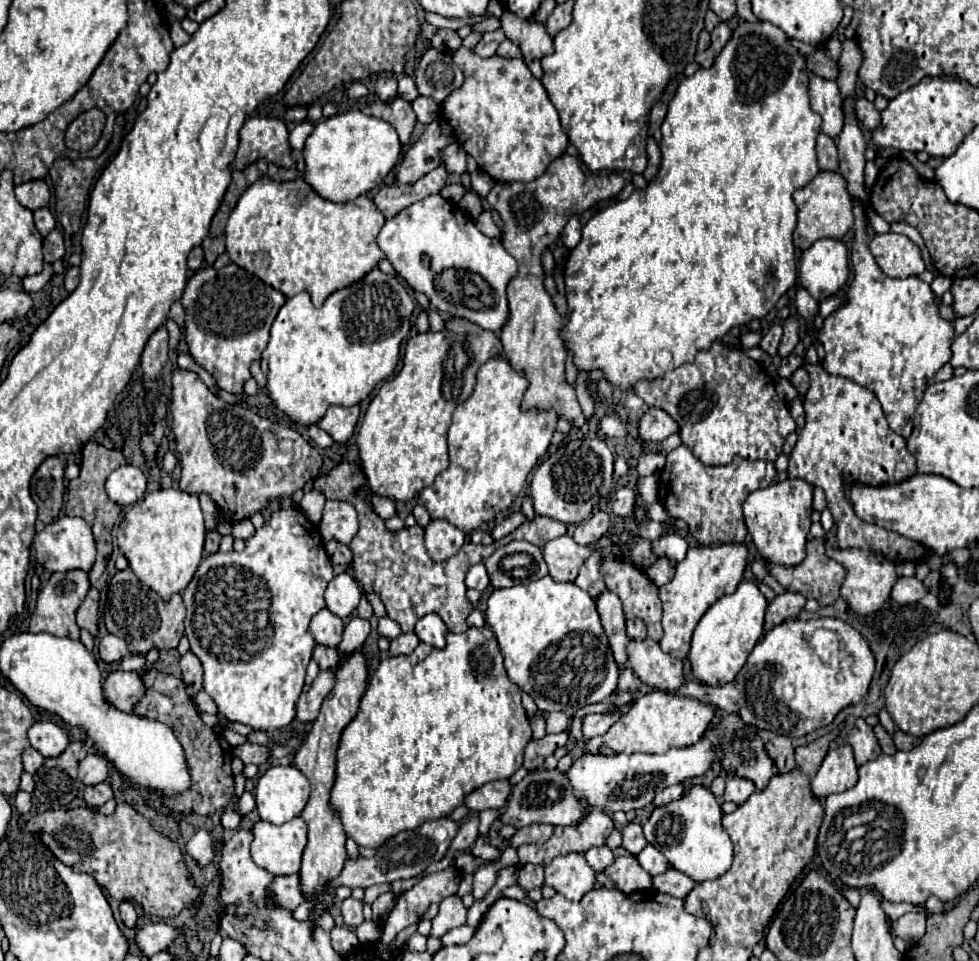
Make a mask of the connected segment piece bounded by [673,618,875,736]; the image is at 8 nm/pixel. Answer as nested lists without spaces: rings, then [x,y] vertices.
[[[811,618],[811,620],[787,620],[775,626],[765,638],[755,646],[743,670],[735,676],[733,682],[721,688],[707,688],[697,682],[685,682],[677,690],[679,696],[695,696],[711,702],[719,710],[739,710],[745,722],[759,726],[759,730],[769,730],[773,734],[783,736],[805,736],[825,724],[831,724],[835,716],[847,708],[857,704],[869,690],[871,678],[875,674],[875,656],[863,634],[859,634],[851,624],[839,618]]]

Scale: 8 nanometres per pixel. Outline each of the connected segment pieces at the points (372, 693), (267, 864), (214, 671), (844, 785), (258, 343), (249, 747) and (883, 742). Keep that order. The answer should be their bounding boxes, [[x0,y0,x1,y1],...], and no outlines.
[[331,626,531,848],[251,816,307,876],[183,506,333,732],[811,746,857,800],[181,264,285,392],[233,744,269,764],[875,724,897,755]]

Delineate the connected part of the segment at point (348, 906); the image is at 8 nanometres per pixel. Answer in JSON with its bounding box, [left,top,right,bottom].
[341,898,363,928]

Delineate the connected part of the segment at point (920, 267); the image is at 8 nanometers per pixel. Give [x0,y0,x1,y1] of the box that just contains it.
[869,234,925,278]

